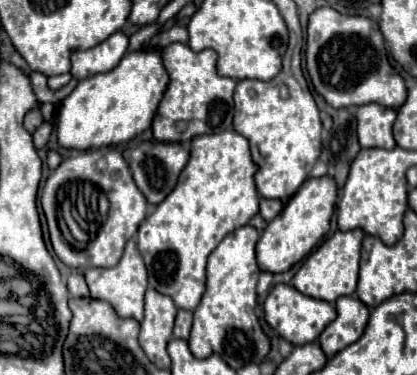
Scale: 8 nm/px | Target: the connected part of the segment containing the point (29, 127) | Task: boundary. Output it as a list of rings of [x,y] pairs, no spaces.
[[[37,110],[29,112],[29,114],[25,116],[25,122],[23,122],[23,126],[25,126],[25,130],[27,130],[29,134],[33,134],[35,128],[39,128],[41,124],[43,124],[43,116],[41,116]]]

